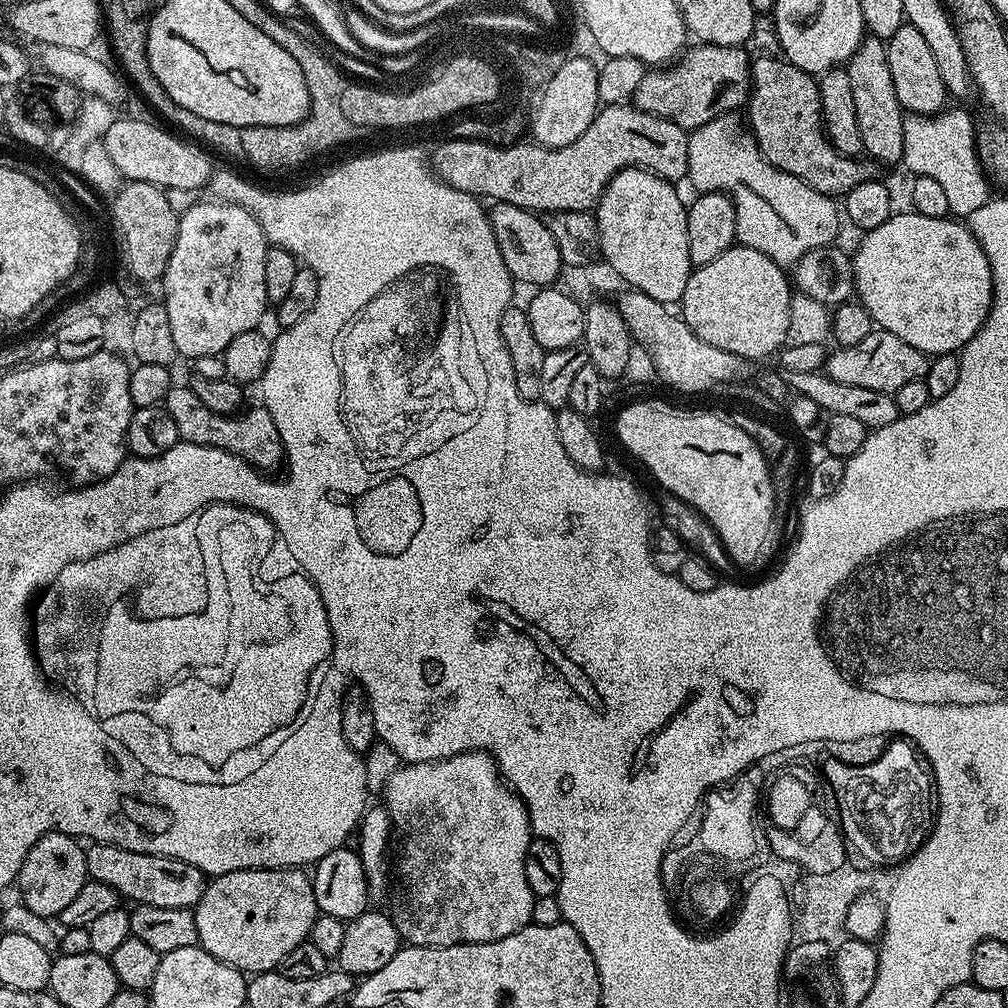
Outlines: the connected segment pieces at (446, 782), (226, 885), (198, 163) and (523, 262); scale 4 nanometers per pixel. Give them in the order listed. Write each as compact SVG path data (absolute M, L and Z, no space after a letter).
M479 750L460 752L445 760L427 760L417 764L405 763L386 782L382 791L382 806L387 810L392 820L392 835L394 840L394 883L390 888L390 915L398 930L401 941L405 945L418 948L441 948L455 944L481 944L494 942L498 938L506 938L526 925L532 923L532 901L530 882L526 882L526 850L534 838L530 818L523 800L504 783L496 761L491 755Z
M303 867L247 868L217 876L194 911L199 947L245 974L279 969L282 958L308 939L318 915L312 877Z
M118 118L106 130L102 143L110 161L125 181L150 182L159 188L182 188L193 193L209 183L214 173L213 157L199 143L183 144L181 137L167 127L159 128L148 120Z
M493 203L488 212L488 221L494 230L494 238L498 238L502 262L513 281L536 284L532 286L552 286L557 283L562 269L558 242L554 242L554 234L550 234L547 223L537 213L518 206Z

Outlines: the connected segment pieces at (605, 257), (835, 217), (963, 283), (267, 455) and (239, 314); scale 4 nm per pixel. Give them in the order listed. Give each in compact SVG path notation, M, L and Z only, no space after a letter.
M627 168L607 184L594 209L602 260L618 270L629 289L645 292L665 306L679 305L688 277L694 271L686 242L686 200L676 193L676 188L673 181L663 180L661 176L647 172L645 168Z
M736 114L719 116L706 122L706 126L691 129L687 183L692 183L697 193L727 192L736 211L737 241L745 248L758 249L776 264L795 266L811 248L826 248L835 241L832 239L840 232L840 220L842 224L841 209L833 197L814 190L806 182L794 178L794 174L786 174L766 160L756 147L751 131L746 130L738 117Z
M915 210L894 214L882 226L870 230L852 256L859 303L872 317L873 325L890 334L898 334L902 342L910 342L914 350L922 350L931 358L960 349L978 334L992 309L992 271L990 262L967 223L956 218L926 218Z
M173 386L164 397L162 406L168 411L170 418L174 418L174 426L178 426L178 434L185 444L221 448L230 454L241 456L246 463L264 474L275 473L275 468L285 463L282 434L278 434L274 418L263 406L245 407L239 415L216 414L214 410L209 410L188 386Z
M207 198L201 202L193 202L187 210L179 213L176 222L176 241L172 247L170 258L166 262L166 268L162 277L162 285L164 284L164 297L162 303L166 314L170 314L170 331L174 333L174 346L177 353L181 357L189 356L189 361L196 361L203 356L219 356L225 350L226 346L234 338L238 338L238 334L246 334L247 332L259 329L260 319L264 316L264 311L270 308L268 299L266 298L266 254L268 253L270 243L263 234L262 226L242 205L228 204L226 201L215 198Z

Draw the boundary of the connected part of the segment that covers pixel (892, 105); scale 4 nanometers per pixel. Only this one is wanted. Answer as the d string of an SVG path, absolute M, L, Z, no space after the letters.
M865 35L864 41L854 50L847 62L846 70L850 74L850 86L854 93L854 107L858 113L858 131L862 134L862 146L865 153L877 165L897 164L904 159L902 146L902 126L906 115L894 94L894 77L890 74L888 46L877 36Z

